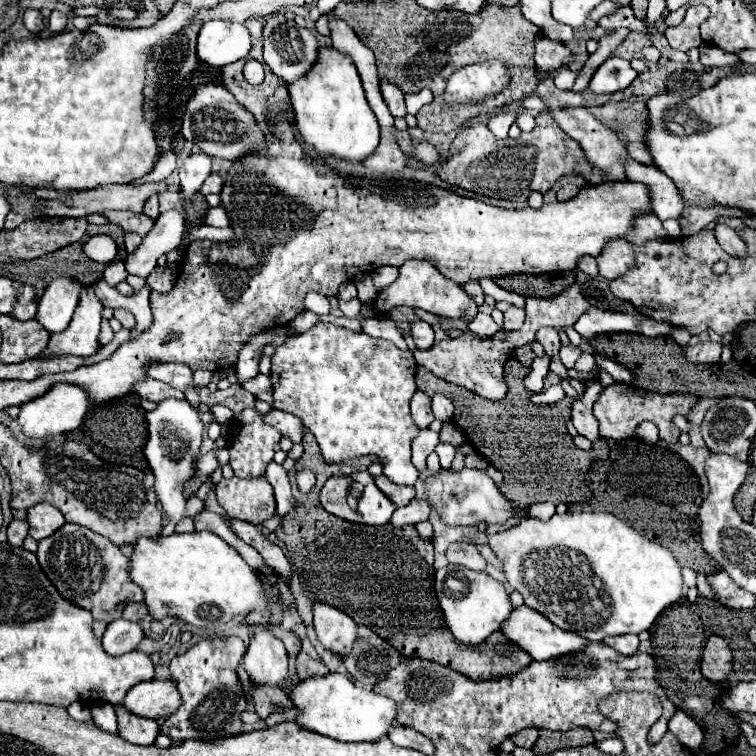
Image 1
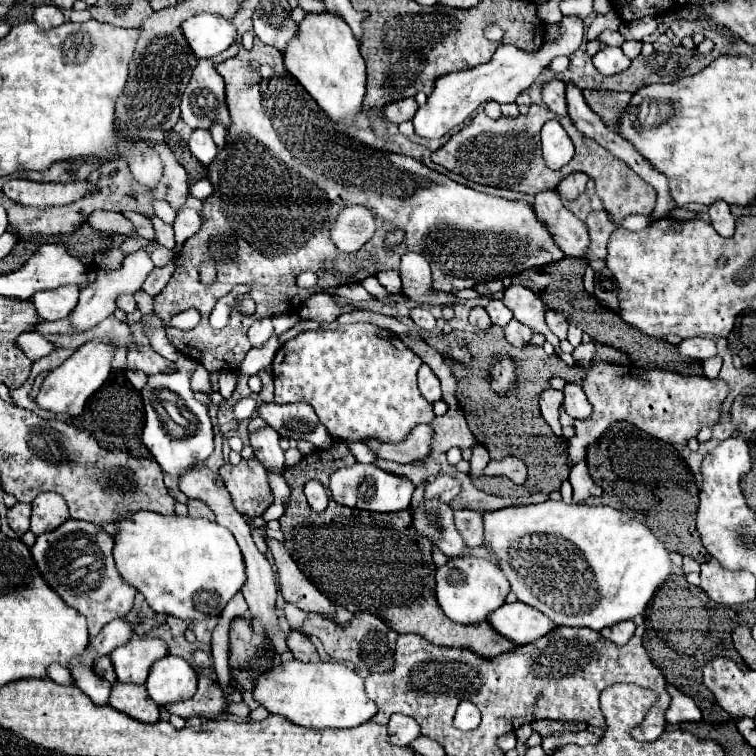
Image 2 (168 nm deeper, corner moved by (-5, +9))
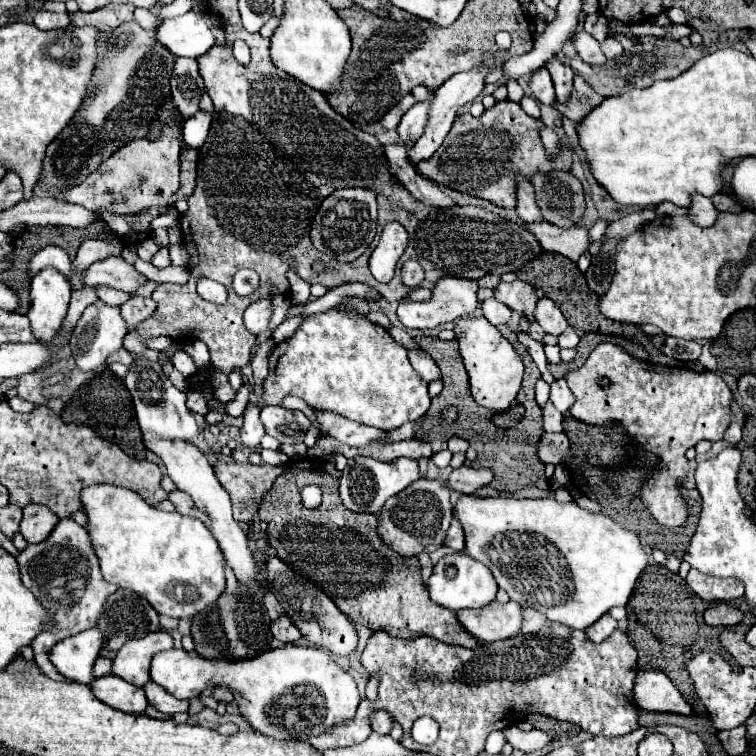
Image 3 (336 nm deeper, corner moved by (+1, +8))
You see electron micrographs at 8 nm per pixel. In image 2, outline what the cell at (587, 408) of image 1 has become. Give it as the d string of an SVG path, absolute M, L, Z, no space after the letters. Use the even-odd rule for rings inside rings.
M565 384L565 388L563 388L563 408L573 418L587 418L591 414L591 406L589 406L585 392L579 384Z

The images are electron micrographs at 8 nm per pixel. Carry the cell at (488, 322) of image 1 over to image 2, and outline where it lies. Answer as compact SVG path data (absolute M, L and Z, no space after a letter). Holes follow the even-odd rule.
M491 300L485 310L487 310L491 322L497 324L497 326L507 326L509 320L513 318L513 312L501 300Z

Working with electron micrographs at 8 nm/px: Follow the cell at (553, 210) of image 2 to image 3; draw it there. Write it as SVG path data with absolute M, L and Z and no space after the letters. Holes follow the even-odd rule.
M519 175L519 185L517 185L517 215L523 223L541 223L543 221L543 215L539 211L539 205L537 205L537 199L535 199L535 191L533 191L533 185L523 179Z

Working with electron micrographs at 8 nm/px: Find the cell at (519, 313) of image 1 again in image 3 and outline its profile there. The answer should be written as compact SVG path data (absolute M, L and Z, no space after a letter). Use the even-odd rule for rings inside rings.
M513 281L513 283L499 283L495 287L495 299L503 305L511 307L511 311L517 311L521 317L525 317L529 323L535 323L535 303L539 301L535 289L525 281Z

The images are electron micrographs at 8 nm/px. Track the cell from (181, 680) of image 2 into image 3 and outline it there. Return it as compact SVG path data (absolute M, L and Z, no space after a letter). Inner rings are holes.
M285 645L283 649L271 649L267 653L261 653L259 657L245 659L245 661L211 661L199 657L195 651L169 649L153 657L151 681L163 687L167 693L175 695L177 699L199 697L199 693L207 685L225 685L235 691L235 701L239 705L239 711L249 721L249 725L259 733L275 739L309 739L313 735L321 735L323 731L333 729L335 725L347 723L355 717L361 699L355 679L347 671L343 671L329 657L327 651L315 647L301 647L301 645Z

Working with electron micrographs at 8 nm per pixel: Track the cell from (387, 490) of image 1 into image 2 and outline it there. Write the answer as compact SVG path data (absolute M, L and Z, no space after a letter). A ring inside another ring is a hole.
M431 456L423 458L423 460L415 460L415 462L409 462L409 464L399 464L399 462L391 462L391 460L375 460L375 466L379 466L381 470L385 472L391 472L391 474L401 474L401 476L407 476L415 486L429 480L431 476L437 476L439 474L439 462L433 460Z

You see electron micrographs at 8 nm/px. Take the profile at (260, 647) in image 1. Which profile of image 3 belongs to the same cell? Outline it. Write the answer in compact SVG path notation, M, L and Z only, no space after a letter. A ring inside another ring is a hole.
M153 435L145 437L145 447L149 451L153 451L155 455L161 457L161 461L165 463L167 475L173 479L173 483L177 485L177 489L189 493L195 501L195 505L205 511L211 517L211 533L215 535L215 539L219 541L219 547L223 549L223 555L227 559L227 565L233 569L237 581L247 587L249 583L257 581L257 567L253 561L253 555L249 551L247 545L247 535L245 531L239 527L239 523L233 519L231 515L231 501L227 491L221 487L221 483L217 481L213 467L209 465L207 457L189 441L167 441L167 439L155 439Z

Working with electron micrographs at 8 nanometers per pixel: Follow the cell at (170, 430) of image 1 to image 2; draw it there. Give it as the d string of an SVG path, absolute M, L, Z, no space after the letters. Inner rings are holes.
M189 356L179 358L177 372L159 372L147 376L147 384L141 388L143 404L145 404L145 428L143 428L143 444L151 450L159 466L171 474L181 476L189 466L201 464L213 452L213 426L207 408L195 400L193 390L189 386L191 374L199 362Z

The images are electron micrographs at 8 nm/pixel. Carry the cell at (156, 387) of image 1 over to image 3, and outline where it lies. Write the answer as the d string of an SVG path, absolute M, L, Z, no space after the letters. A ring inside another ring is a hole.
M133 297L121 305L121 315L127 323L127 331L133 333L141 321L151 317L155 311L155 301L151 297Z

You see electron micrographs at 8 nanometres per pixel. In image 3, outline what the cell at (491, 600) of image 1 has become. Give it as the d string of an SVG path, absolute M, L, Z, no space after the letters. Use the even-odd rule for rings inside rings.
M453 553L441 557L433 567L433 575L429 577L427 589L437 605L451 609L455 613L461 609L479 609L483 605L489 605L497 595L497 583L495 577L491 575L491 569L471 559L467 553Z

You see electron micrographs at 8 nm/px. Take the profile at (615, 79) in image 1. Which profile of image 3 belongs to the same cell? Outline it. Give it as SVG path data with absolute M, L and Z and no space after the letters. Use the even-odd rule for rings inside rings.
M577 31L575 33L575 49L579 53L579 57L589 63L589 65L603 65L607 63L607 57L601 51L601 45L585 31Z

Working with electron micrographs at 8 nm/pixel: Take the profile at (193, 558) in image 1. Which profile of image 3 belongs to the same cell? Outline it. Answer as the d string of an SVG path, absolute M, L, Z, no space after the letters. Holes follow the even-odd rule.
M91 485L83 489L81 501L103 577L143 595L159 615L193 619L225 591L223 551L203 521L165 513L147 505L135 491L113 485Z

